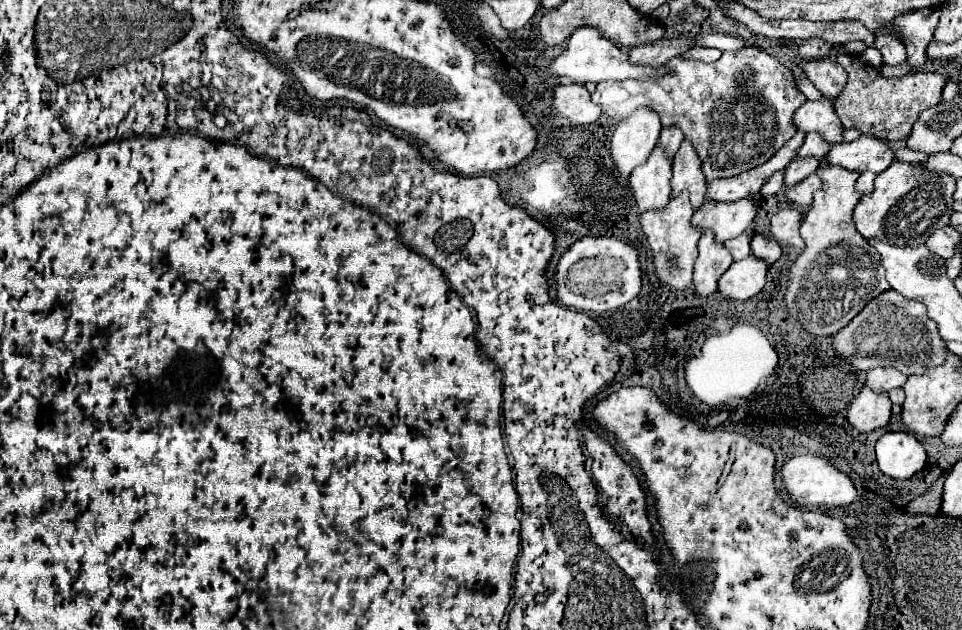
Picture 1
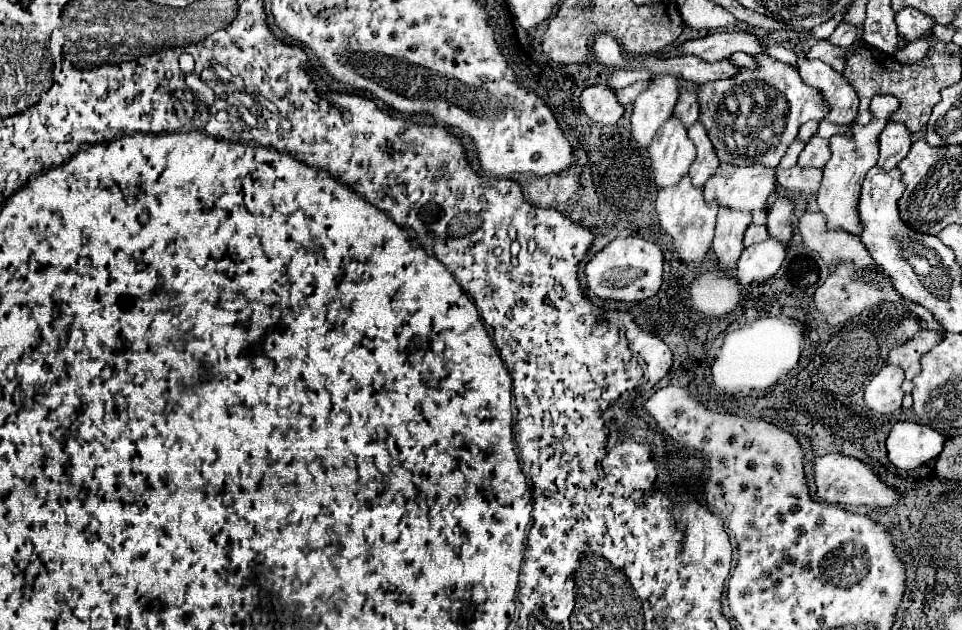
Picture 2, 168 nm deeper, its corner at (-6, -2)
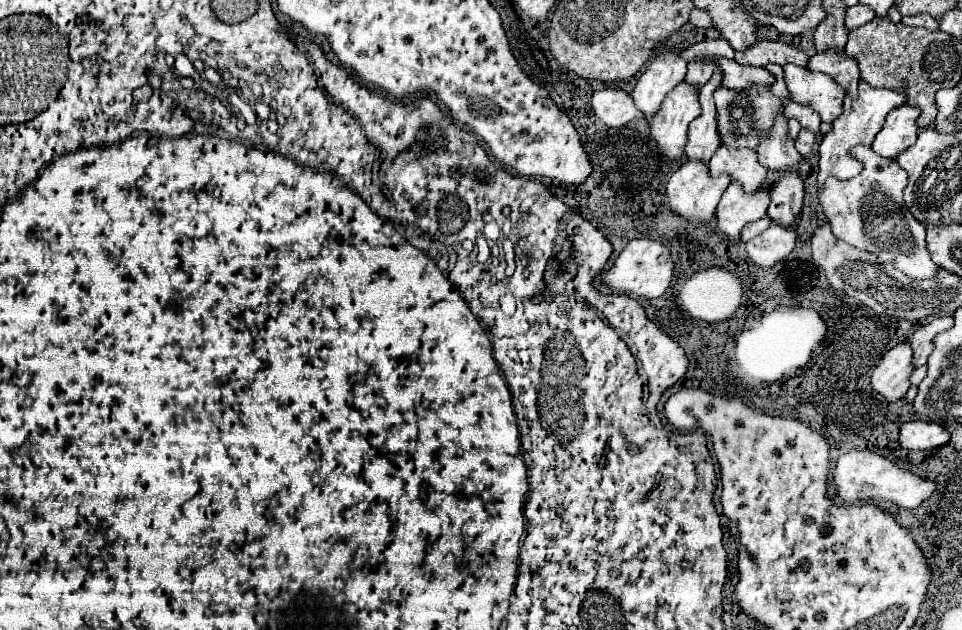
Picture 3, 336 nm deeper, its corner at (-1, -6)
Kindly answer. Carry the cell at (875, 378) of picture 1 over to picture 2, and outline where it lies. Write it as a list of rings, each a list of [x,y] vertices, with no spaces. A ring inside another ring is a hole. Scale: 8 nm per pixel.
[[[925,329],[919,335],[915,335],[913,341],[907,341],[905,345],[899,345],[899,347],[891,349],[889,357],[887,357],[887,363],[901,367],[903,373],[905,373],[905,379],[913,379],[919,373],[921,357],[931,347],[935,347],[935,343],[939,343],[939,335],[935,331]]]

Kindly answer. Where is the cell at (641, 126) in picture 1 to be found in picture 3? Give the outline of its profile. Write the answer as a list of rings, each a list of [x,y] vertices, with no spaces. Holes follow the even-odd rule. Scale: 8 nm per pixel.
[[[662,47],[662,51],[648,63],[632,91],[636,107],[646,115],[646,121],[652,121],[664,97],[686,77],[688,61],[680,57],[680,51],[682,49]]]

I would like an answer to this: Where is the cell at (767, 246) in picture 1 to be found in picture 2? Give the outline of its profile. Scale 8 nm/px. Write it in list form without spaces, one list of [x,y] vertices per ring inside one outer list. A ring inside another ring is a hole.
[[[779,199],[767,215],[769,237],[779,239],[779,243],[785,243],[785,245],[791,239],[791,211],[793,211],[793,203],[787,199]]]

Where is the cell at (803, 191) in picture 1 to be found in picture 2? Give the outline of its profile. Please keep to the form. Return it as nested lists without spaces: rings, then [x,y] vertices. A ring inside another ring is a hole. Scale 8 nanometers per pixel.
[[[797,165],[787,171],[779,171],[777,177],[783,189],[793,193],[803,193],[803,195],[815,195],[823,181],[821,169],[801,169]]]

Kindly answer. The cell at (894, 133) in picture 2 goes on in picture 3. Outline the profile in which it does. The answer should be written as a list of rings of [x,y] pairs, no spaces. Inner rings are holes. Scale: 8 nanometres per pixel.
[[[908,103],[890,111],[884,127],[878,131],[876,141],[872,143],[874,153],[886,159],[894,159],[900,151],[908,149],[918,135],[918,125],[916,125],[918,115],[920,115],[918,107]]]

